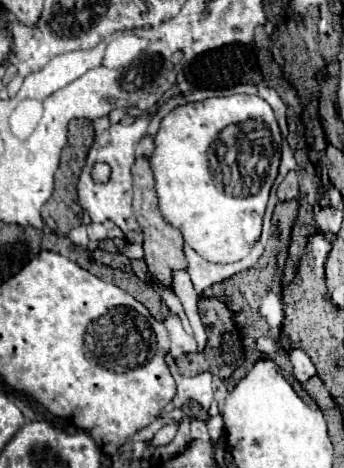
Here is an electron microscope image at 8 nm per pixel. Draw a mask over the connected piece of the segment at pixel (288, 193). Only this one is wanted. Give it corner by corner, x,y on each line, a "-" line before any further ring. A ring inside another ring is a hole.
290,171
286,179
278,187
278,199
280,201
292,201
298,199
298,175
296,171

